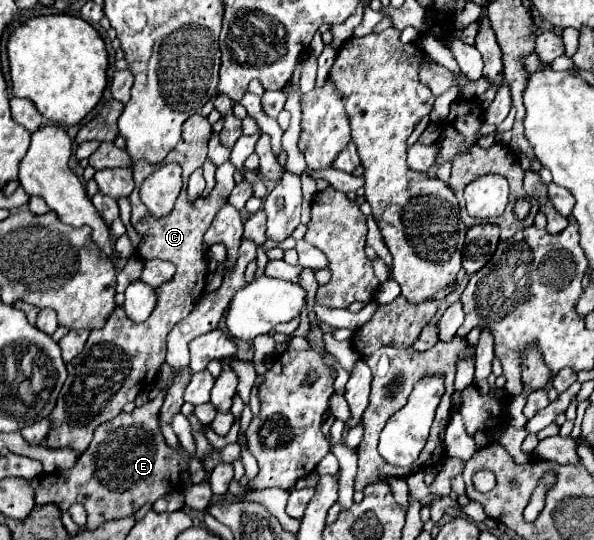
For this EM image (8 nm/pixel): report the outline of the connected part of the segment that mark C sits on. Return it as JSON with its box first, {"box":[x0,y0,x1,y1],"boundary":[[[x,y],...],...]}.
{"box":[46,113,236,453],"boundary":[[[198,113],[188,117],[188,121],[182,125],[182,137],[180,137],[178,145],[166,155],[166,159],[160,164],[178,163],[182,167],[182,179],[184,179],[182,193],[178,195],[178,201],[176,201],[178,205],[166,217],[154,217],[138,197],[142,183],[154,173],[158,166],[151,165],[144,159],[140,159],[133,166],[135,187],[130,195],[132,225],[140,235],[144,235],[144,243],[140,245],[138,255],[142,259],[170,261],[178,267],[178,271],[172,281],[168,281],[156,289],[158,303],[146,323],[130,321],[124,315],[124,309],[118,307],[114,311],[114,315],[110,317],[110,321],[106,321],[104,329],[92,331],[86,341],[84,351],[68,363],[68,379],[60,391],[56,407],[48,415],[50,431],[46,435],[46,445],[50,449],[72,447],[78,453],[84,453],[92,441],[94,429],[98,425],[114,419],[128,401],[134,401],[136,395],[148,387],[148,383],[154,379],[154,373],[160,371],[160,367],[166,359],[164,357],[166,335],[172,331],[172,327],[178,321],[182,321],[194,309],[194,305],[202,297],[204,287],[206,287],[206,275],[208,275],[206,259],[202,255],[202,237],[210,227],[212,217],[224,205],[226,197],[236,185],[232,179],[236,167],[230,161],[226,161],[224,165],[220,165],[216,169],[216,183],[210,195],[207,198],[201,197],[194,203],[188,203],[188,197],[186,197],[188,177],[192,171],[202,167],[207,159],[210,129],[212,129],[212,125],[208,123],[206,117],[202,117]]]}

